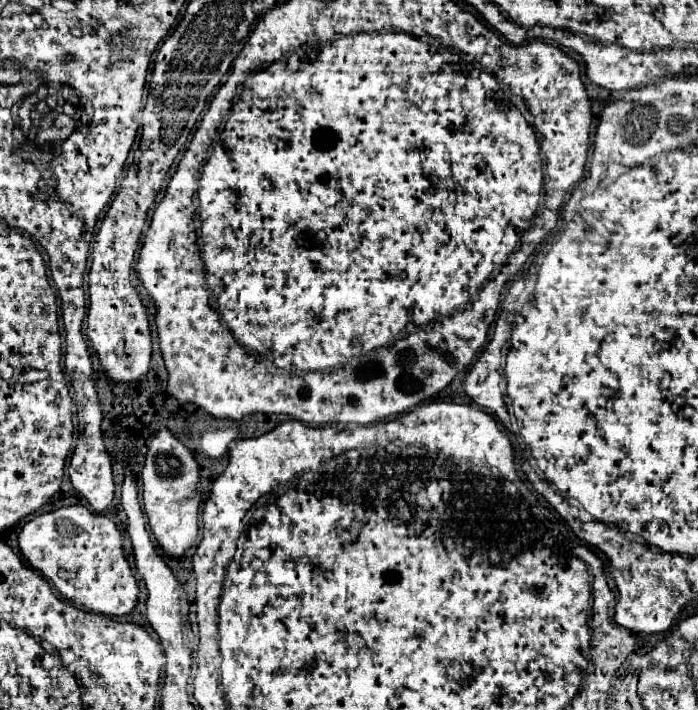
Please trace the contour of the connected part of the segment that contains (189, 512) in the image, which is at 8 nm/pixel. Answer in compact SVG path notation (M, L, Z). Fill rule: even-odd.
M161 429L151 439L141 479L143 479L143 507L159 547L169 557L181 557L193 545L199 533L201 493L197 485L199 465L195 457L167 429Z

